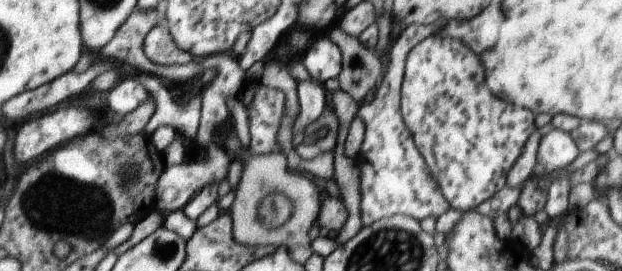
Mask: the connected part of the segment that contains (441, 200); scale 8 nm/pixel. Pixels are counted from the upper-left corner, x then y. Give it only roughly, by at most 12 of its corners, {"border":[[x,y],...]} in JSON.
{"border":[[446,20],[405,25],[357,117],[362,226],[438,218],[445,197],[399,109],[407,52]]}

